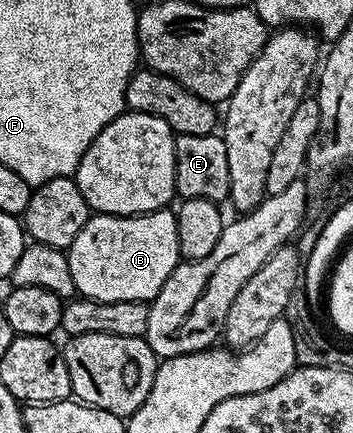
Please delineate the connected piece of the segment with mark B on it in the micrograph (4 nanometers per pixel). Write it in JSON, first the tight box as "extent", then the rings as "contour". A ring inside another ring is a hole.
{"extent":[68,208,178,303],"contour":[[[170,208],[154,210],[150,214],[119,216],[116,214],[95,213],[84,224],[80,236],[71,244],[68,257],[72,268],[74,289],[81,297],[97,302],[119,302],[136,300],[149,303],[158,295],[164,280],[178,267],[178,220],[175,211]]]}

